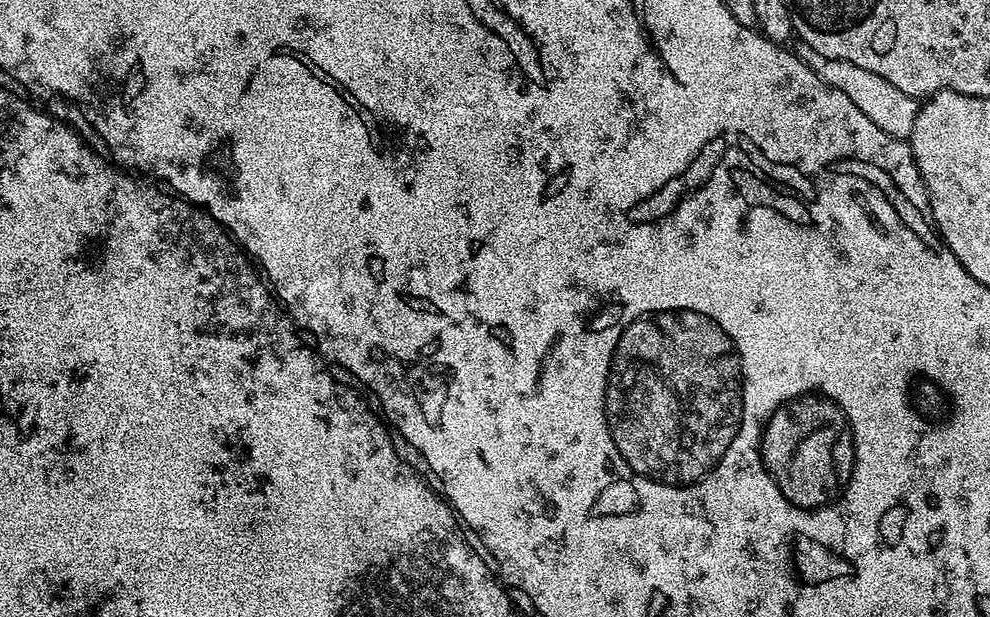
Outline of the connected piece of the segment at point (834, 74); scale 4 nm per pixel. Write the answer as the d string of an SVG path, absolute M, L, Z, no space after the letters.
M798 40L793 43L792 51L800 61L805 62L810 70L814 71L820 81L841 90L860 111L864 117L870 118L872 124L878 126L880 132L890 134L891 137L909 139L912 135L914 118L919 112L919 101L910 95L902 93L898 87L887 82L878 74L871 73L852 62L844 62L841 59L826 58L819 54L809 43Z

